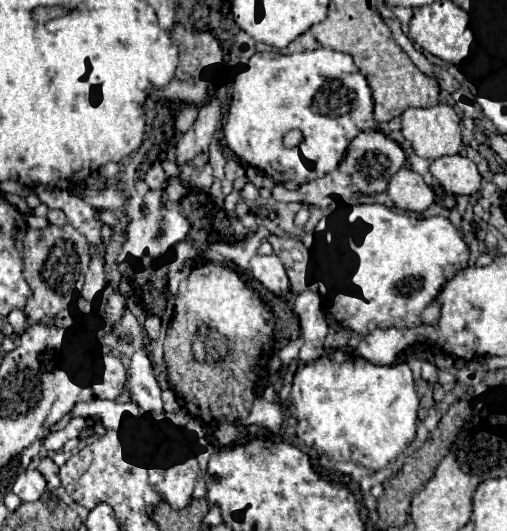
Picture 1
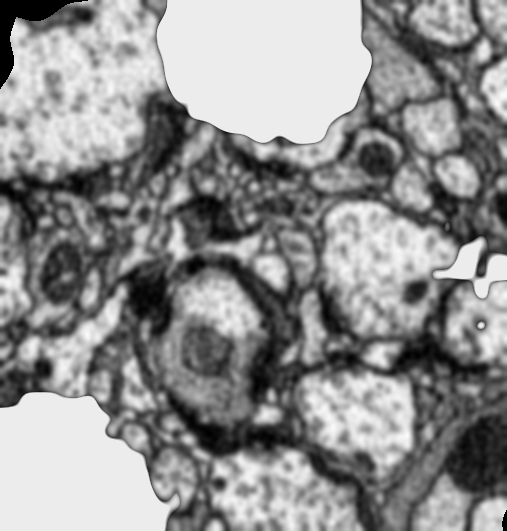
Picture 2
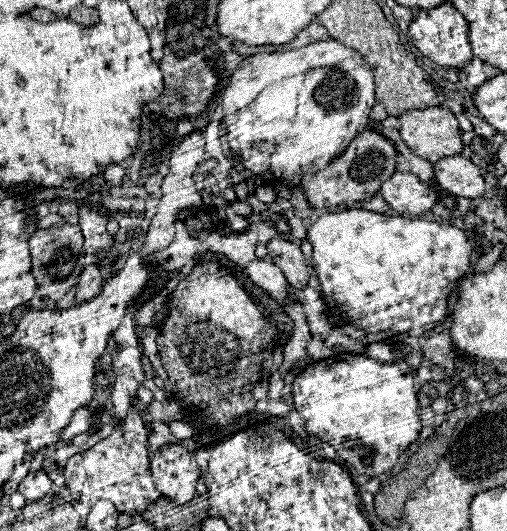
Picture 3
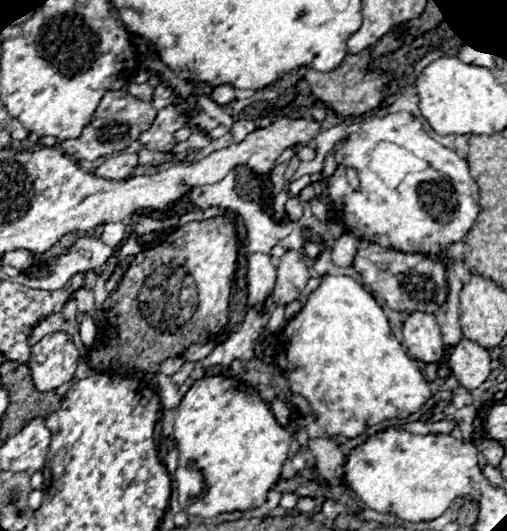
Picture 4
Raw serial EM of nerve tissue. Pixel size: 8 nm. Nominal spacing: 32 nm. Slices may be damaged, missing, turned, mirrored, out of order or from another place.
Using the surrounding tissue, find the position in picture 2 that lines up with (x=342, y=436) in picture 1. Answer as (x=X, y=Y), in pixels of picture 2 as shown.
(x=344, y=441)

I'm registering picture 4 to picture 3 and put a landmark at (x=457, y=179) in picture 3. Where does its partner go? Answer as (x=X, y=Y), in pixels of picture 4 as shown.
(x=466, y=363)

